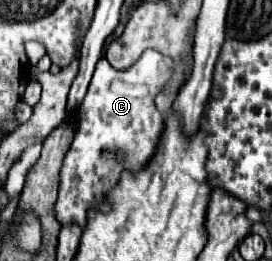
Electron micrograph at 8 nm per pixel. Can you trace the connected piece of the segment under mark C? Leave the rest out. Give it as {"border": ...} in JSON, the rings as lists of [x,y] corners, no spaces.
{"border":[[[147,50],[137,64],[133,64],[127,70],[115,70],[105,58],[97,62],[93,80],[89,84],[87,96],[79,108],[79,120],[75,138],[71,142],[71,148],[63,160],[61,168],[61,180],[59,180],[59,198],[55,204],[55,216],[61,226],[65,224],[77,224],[81,228],[87,226],[89,210],[109,212],[109,192],[119,184],[119,178],[123,172],[137,174],[139,168],[145,168],[145,164],[153,158],[157,144],[163,136],[163,120],[165,116],[155,106],[155,96],[169,84],[173,78],[173,60],[169,56],[163,56],[155,50]]]}

